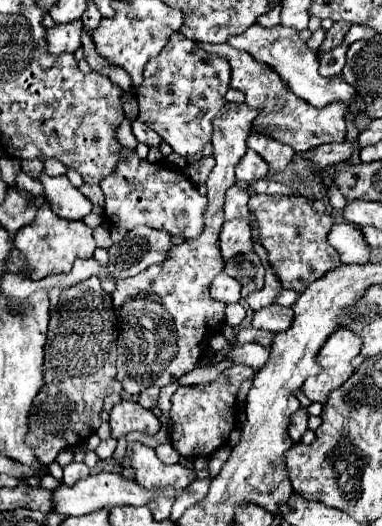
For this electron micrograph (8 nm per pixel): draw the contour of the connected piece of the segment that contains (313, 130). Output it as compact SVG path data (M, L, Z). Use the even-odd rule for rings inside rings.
M205 43L203 47L209 53L227 57L227 61L231 65L231 87L245 93L245 103L251 109L261 109L261 113L253 121L252 129L293 147L293 151L299 151L299 153L315 149L325 143L343 143L345 141L347 105L327 105L323 109L315 109L315 107L307 105L305 101L301 101L301 97L297 97L289 89L289 85L285 85L285 81L281 81L281 77L269 65L255 61L249 53L233 49L227 43L223 43L223 45Z

